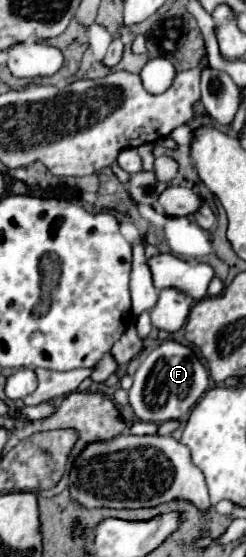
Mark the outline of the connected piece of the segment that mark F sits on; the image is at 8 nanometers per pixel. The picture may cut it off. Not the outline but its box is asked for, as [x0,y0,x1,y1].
[128,341,210,423]

